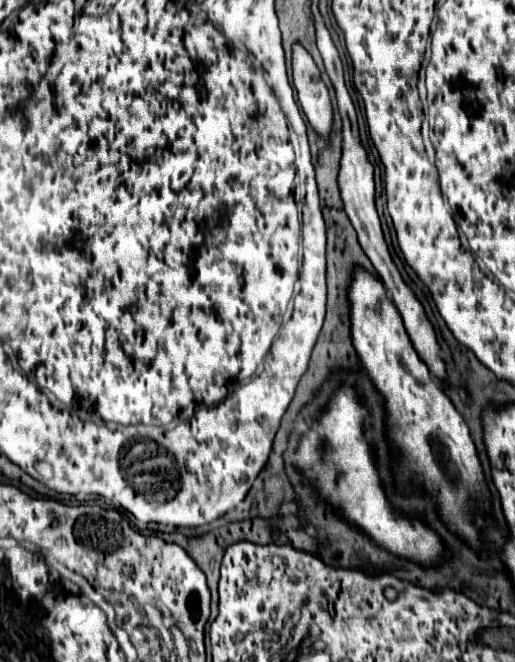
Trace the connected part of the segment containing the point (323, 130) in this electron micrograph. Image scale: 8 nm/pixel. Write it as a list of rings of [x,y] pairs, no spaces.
[[[293,45],[291,67],[293,67],[293,85],[297,89],[301,109],[305,111],[309,123],[317,129],[317,133],[323,139],[327,139],[331,129],[329,91],[321,81],[313,57],[307,53],[303,45]]]

